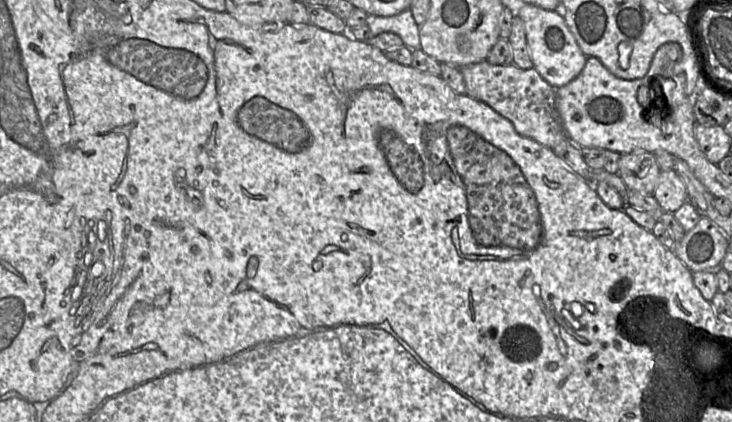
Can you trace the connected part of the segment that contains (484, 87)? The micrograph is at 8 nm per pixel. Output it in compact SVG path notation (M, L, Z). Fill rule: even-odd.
M484 60L460 69L465 82L465 94L489 105L508 119L520 135L551 149L568 138L556 109L555 88L534 67L521 69L513 63L497 65Z

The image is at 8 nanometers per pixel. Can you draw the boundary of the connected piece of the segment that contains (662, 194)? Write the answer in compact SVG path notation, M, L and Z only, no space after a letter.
M674 170L660 172L653 196L663 211L671 213L688 201L686 186Z

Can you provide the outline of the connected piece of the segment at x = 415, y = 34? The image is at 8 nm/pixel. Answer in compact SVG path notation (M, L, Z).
M410 8L386 17L368 15L366 25L373 37L383 32L392 32L411 50L420 49L420 26L415 22Z

